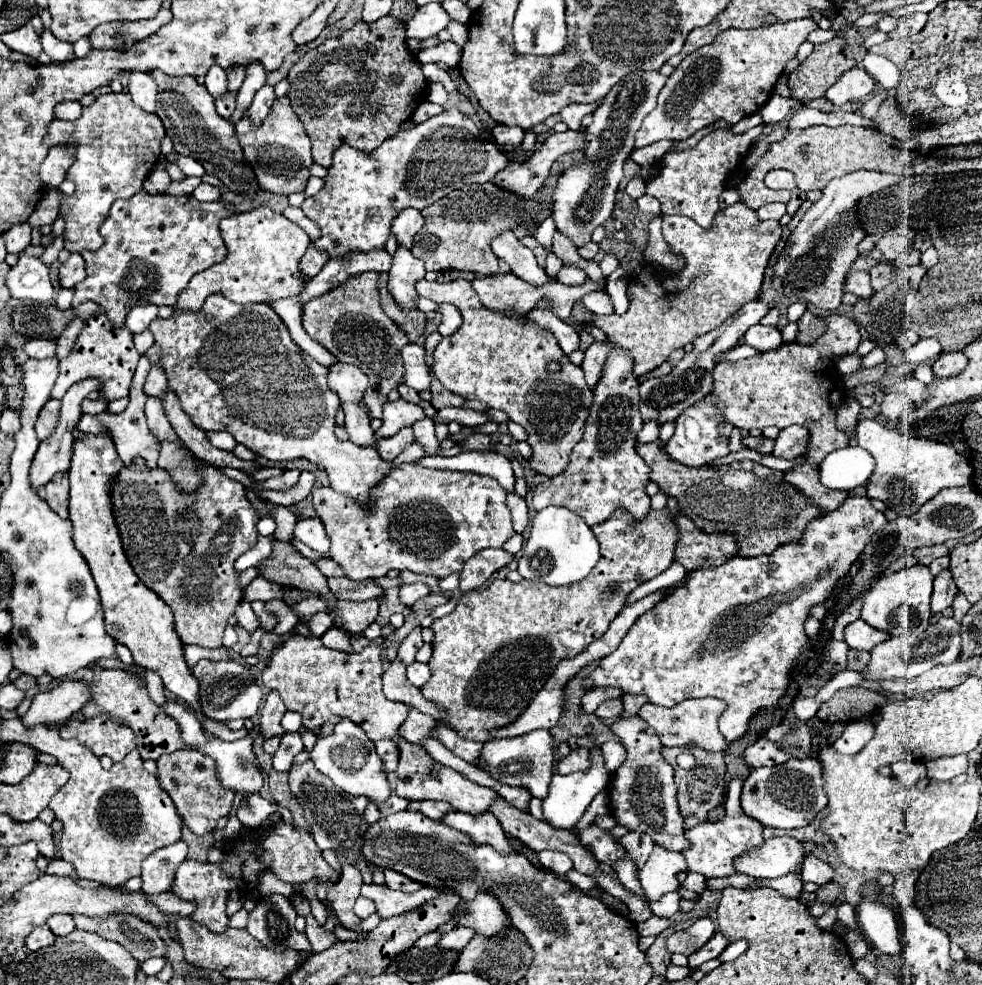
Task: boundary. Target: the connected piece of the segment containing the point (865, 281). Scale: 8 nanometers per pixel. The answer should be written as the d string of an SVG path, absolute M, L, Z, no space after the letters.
M852 272L844 284L844 292L852 292L860 300L870 300L874 296L874 288L870 284L870 274L868 272Z

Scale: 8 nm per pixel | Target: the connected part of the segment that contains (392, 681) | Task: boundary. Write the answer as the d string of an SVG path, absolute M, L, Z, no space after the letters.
M392 660L390 668L384 672L384 696L388 700L404 702L420 710L422 714L432 716L434 720L440 720L446 716L446 710L440 704L434 704L432 700L424 698L420 688L414 688L406 678L406 666L400 660Z

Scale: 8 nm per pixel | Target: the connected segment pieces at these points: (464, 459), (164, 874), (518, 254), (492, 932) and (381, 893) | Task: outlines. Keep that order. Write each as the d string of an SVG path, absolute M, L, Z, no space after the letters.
M468 450L462 452L458 456L452 458L420 458L416 460L416 464L420 466L428 466L428 468L448 468L448 470L468 470L468 472L476 472L476 474L486 474L496 478L506 490L514 488L514 472L510 466L510 460L496 450Z
M178 840L172 846L152 852L142 864L142 892L146 894L164 894L172 890L174 874L178 866L186 860L188 846L184 840Z
M506 232L500 234L492 240L492 250L496 256L500 256L500 260L504 260L512 274L522 278L524 282L532 284L532 286L544 286L548 282L552 282L552 278L538 266L534 252L528 250L516 236L514 232Z
M480 890L474 900L462 900L456 912L460 914L456 926L472 928L476 934L482 934L486 938L498 936L514 928L504 906L492 892Z
M362 884L360 894L370 898L376 904L376 912L380 914L380 918L390 918L394 914L402 914L406 910L414 910L420 904L424 904L426 900L434 898L434 890L424 886L420 892L414 894L404 894L404 892L396 892L390 890L388 886L378 886L378 884Z

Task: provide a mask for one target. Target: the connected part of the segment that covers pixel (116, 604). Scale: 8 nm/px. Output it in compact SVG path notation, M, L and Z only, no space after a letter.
M88 434L82 440L76 440L74 444L74 456L70 466L70 520L74 526L74 544L80 550L80 554L86 558L94 582L100 590L102 608L104 608L104 624L106 632L120 644L128 646L134 664L150 668L160 674L166 690L176 694L180 700L184 700L198 716L202 716L202 726L208 734L220 738L220 740L238 740L248 734L246 728L242 730L230 730L224 722L214 722L204 716L200 706L200 682L194 678L192 670L186 664L184 658L184 644L178 640L178 634L174 632L174 618L164 600L160 600L150 588L146 588L138 576L134 574L132 566L128 564L128 558L122 550L122 542L118 536L118 528L114 524L112 508L110 508L110 484L114 476L122 468L122 460L118 460L118 454L114 452L114 444L110 444L110 436L100 434Z

